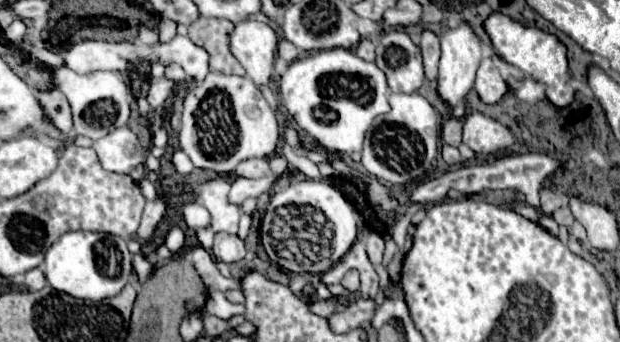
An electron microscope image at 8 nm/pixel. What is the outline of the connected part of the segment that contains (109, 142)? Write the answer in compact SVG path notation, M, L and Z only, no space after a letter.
M127 125L107 133L107 137L97 139L93 149L103 169L115 173L131 173L137 165L145 161L145 149Z

